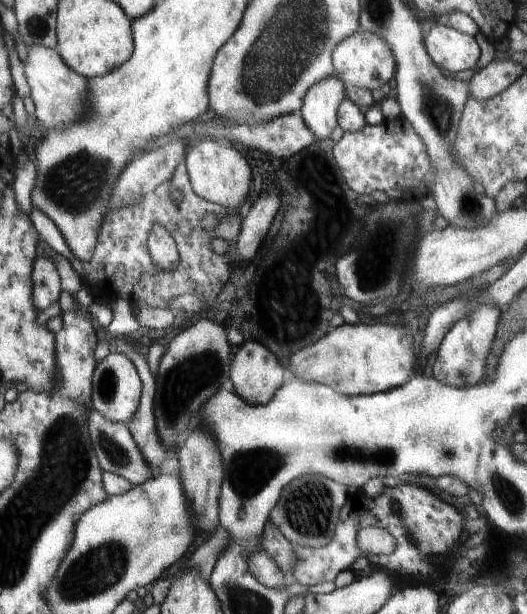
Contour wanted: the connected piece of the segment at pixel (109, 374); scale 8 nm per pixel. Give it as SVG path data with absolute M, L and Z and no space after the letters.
M117 351L108 353L96 368L93 379L93 408L108 421L127 424L134 418L138 410L137 406L140 406L141 394L144 394L144 390L141 390L144 386L141 386L140 374L137 374L138 370L135 370L135 367L136 365L131 364L128 356Z

